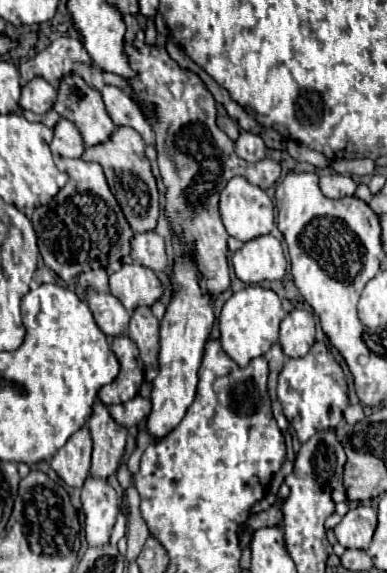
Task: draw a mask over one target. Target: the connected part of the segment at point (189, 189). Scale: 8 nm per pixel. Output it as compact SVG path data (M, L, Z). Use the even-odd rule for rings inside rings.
M125 44L125 56L127 56L129 66L135 72L135 76L133 78L121 78L117 74L103 72L103 82L125 90L125 94L129 94L139 106L145 106L145 104L155 106L155 118L147 118L147 122L153 126L153 132L155 132L157 164L159 164L159 172L161 172L161 182L165 184L165 204L163 204L165 220L169 222L171 232L175 232L181 238L179 254L187 256L195 264L197 276L199 276L199 286L209 294L211 300L215 300L231 284L229 264L227 264L227 252L229 252L227 250L227 238L229 238L229 234L227 234L227 230L221 222L219 208L217 208L219 192L225 188L229 178L235 178L235 176L243 176L249 182L253 182L253 186L261 186L263 190L267 190L279 180L281 166L279 166L277 160L271 160L271 158L265 158L257 164L249 164L249 162L245 162L243 158L239 158L235 154L233 142L215 124L215 118L217 118L215 98L205 88L201 78L197 74L189 72L189 70L179 68L179 64L175 60L171 60L171 56L167 54L165 48L161 48L161 46L143 46L139 50L131 44Z

